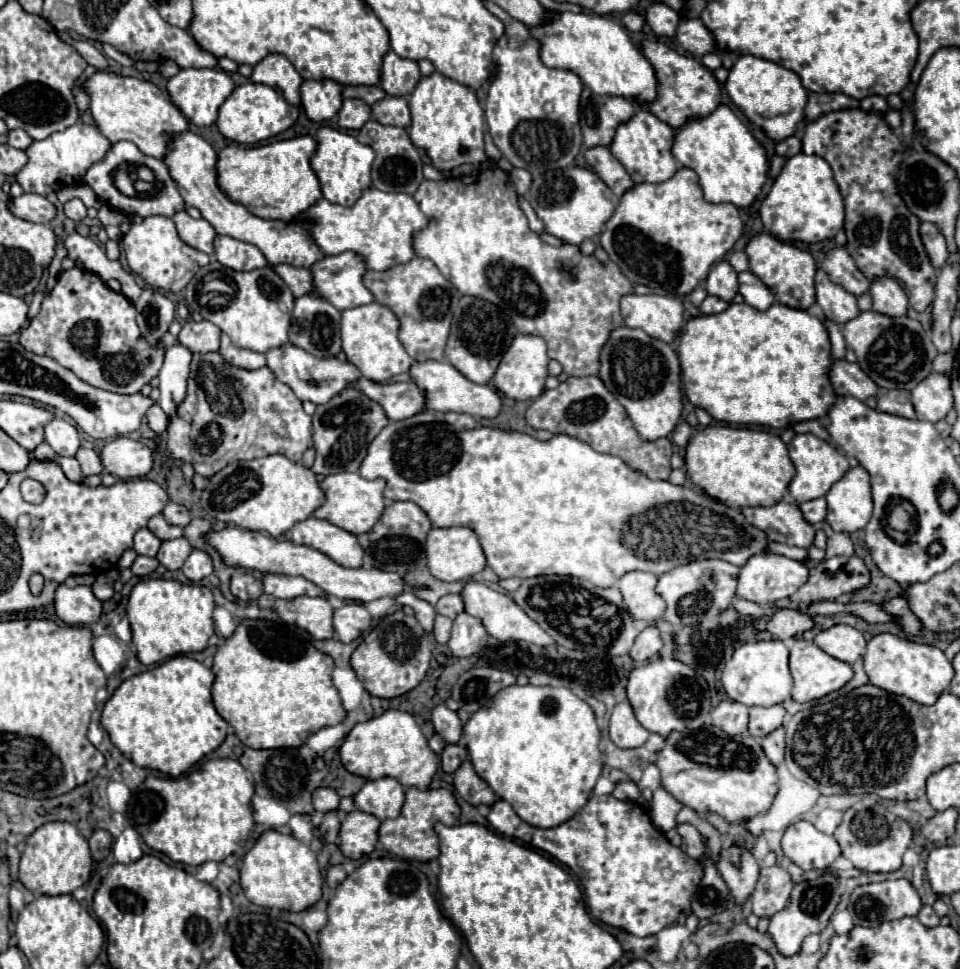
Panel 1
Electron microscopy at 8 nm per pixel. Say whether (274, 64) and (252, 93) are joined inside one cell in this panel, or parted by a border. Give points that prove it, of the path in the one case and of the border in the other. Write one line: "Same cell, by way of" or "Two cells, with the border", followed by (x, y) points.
Two cells, with the border (248, 80), (250, 82), (262, 83), (266, 84), (266, 86), (274, 87), (286, 99), (286, 102), (289, 102), (290, 104), (296, 106), (300, 106)

